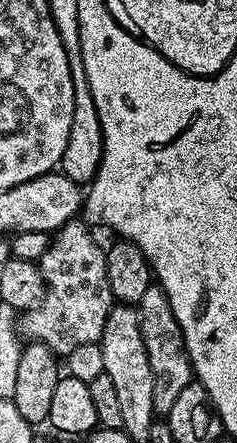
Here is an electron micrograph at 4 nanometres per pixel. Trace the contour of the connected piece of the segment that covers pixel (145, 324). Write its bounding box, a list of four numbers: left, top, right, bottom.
[135,283,193,418]

